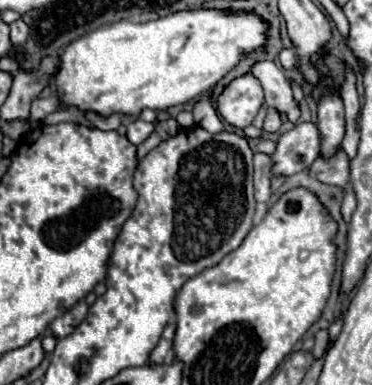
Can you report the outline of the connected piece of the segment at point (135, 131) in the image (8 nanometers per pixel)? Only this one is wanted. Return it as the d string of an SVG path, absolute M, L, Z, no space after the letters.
M133 120L133 122L127 126L127 138L129 138L135 146L139 146L143 140L147 140L151 132L153 132L153 124L151 124L151 122Z

